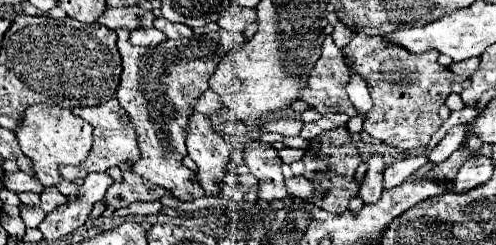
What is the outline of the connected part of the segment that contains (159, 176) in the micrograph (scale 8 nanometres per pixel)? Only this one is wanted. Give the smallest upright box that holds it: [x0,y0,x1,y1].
[117,28,247,200]

